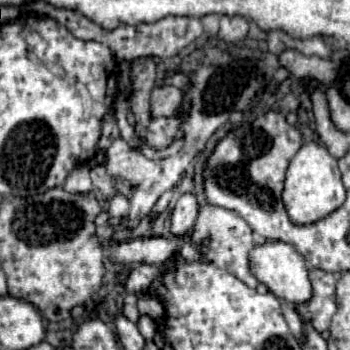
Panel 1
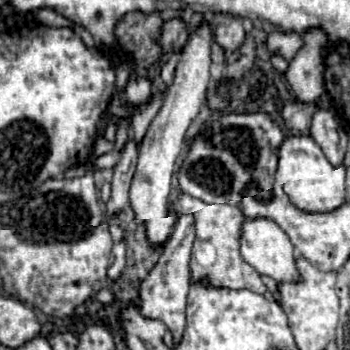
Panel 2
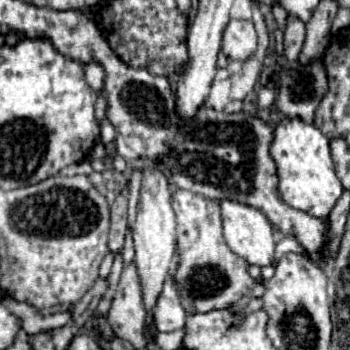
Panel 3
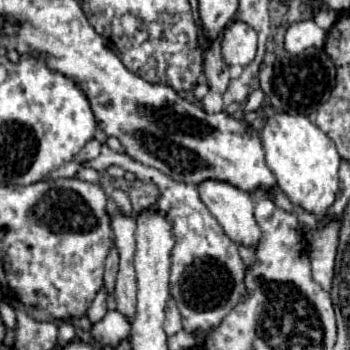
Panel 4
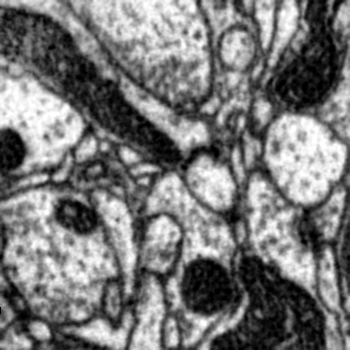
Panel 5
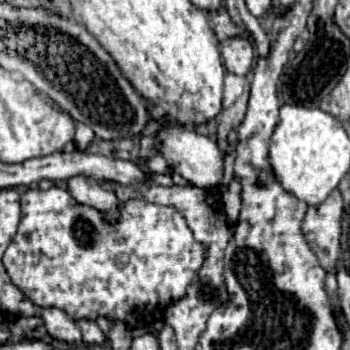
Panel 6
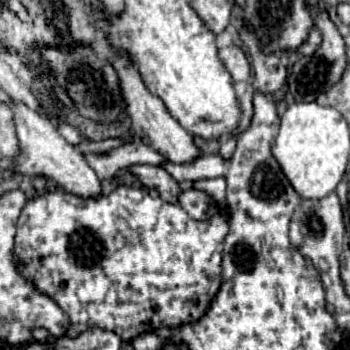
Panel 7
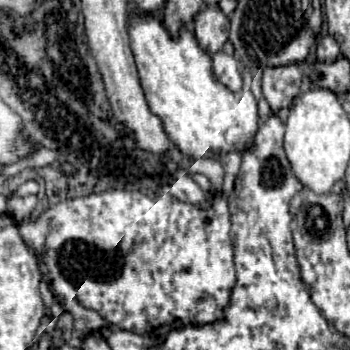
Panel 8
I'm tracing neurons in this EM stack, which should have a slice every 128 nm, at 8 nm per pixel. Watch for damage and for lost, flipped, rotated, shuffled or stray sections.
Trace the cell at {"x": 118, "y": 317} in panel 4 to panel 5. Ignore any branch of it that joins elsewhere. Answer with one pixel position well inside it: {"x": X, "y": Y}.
{"x": 99, "y": 332}

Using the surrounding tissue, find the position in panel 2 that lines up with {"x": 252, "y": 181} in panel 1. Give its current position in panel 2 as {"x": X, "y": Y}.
{"x": 247, "y": 182}

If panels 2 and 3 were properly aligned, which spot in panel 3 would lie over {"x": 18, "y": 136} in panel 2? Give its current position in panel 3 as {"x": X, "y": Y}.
{"x": 23, "y": 135}

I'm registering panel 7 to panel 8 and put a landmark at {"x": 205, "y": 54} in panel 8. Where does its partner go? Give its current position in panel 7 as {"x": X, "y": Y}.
{"x": 210, "y": 48}

